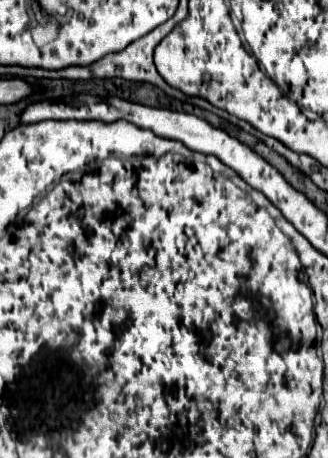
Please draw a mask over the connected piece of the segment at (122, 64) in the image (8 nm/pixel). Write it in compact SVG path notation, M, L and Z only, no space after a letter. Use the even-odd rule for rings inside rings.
M172 17L168 23L156 27L152 33L136 39L136 43L128 45L128 49L124 49L120 53L110 53L108 57L102 57L100 61L96 61L96 65L88 65L88 67L66 67L66 69L60 69L58 73L56 71L42 71L40 73L42 77L34 77L34 79L92 79L92 77L106 79L106 77L120 77L120 79L128 79L128 81L148 81L148 83L160 87L166 95L176 97L180 101L186 101L186 95L184 93L180 93L180 91L176 91L176 89L172 89L170 85L164 83L164 79L158 75L158 71L154 67L154 61L152 61L152 53L154 53L156 45L164 39L164 29L174 29L176 25L178 25L178 19ZM54 75L58 75L58 77L54 77Z

